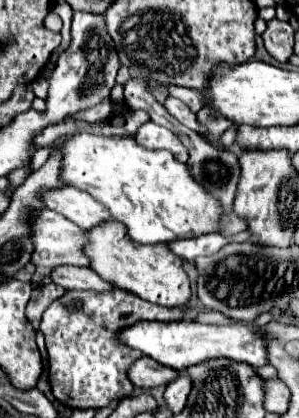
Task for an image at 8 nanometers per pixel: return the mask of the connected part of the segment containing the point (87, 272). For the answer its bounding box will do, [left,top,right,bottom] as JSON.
[51,265,113,291]

